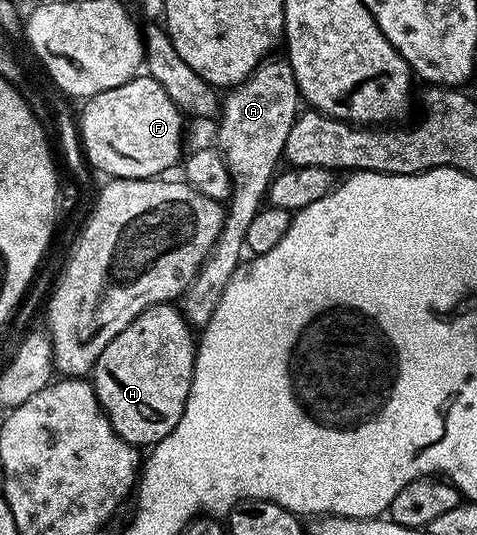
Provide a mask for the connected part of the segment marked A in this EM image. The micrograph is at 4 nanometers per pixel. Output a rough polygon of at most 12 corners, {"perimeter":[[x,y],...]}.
{"perimeter":[[286,58],[226,92],[217,150],[231,174],[217,241],[181,296],[206,327],[241,266],[301,111]]}

